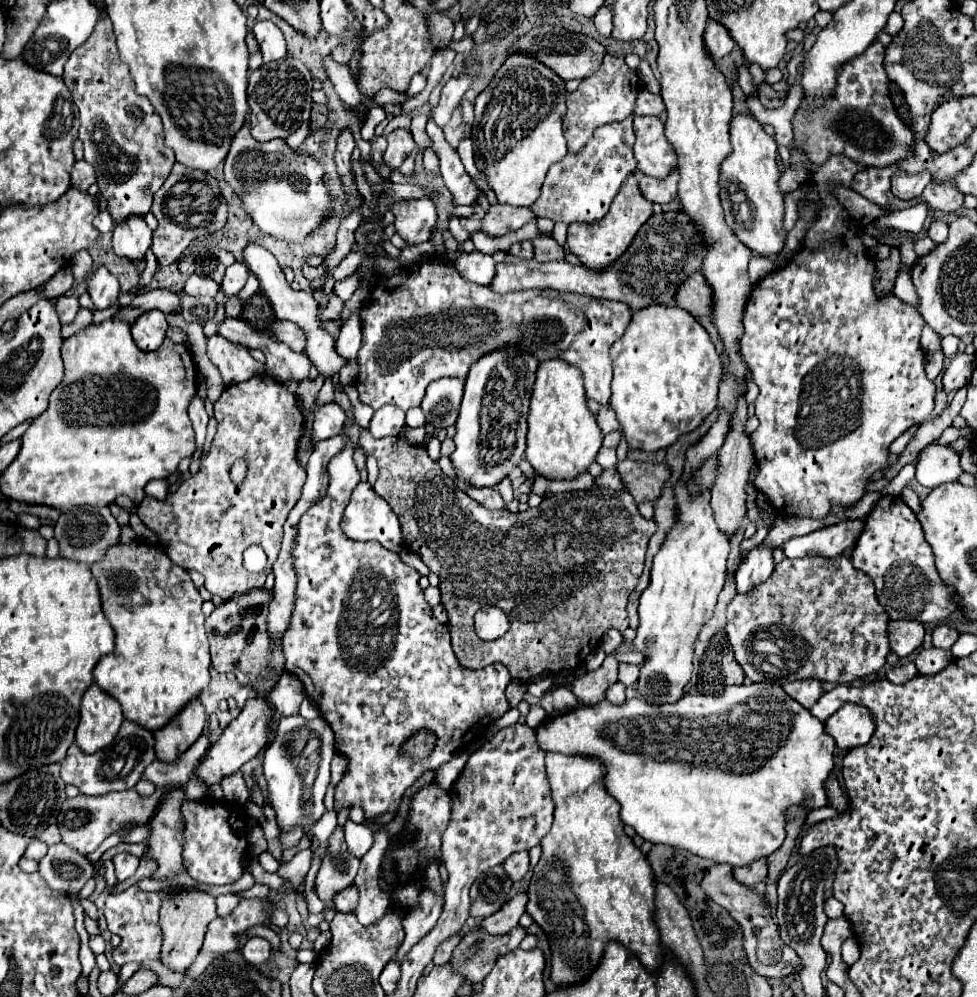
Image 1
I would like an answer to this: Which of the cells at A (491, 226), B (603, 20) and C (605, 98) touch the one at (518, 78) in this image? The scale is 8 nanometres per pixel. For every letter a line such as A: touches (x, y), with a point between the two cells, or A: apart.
A: touches (515, 205)
B: apart
C: touches (562, 122)

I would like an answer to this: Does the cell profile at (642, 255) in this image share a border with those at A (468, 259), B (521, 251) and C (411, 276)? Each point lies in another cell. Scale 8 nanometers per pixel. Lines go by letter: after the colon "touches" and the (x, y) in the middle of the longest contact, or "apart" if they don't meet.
A: touches (494, 274)
B: touches (520, 258)
C: touches (518, 290)

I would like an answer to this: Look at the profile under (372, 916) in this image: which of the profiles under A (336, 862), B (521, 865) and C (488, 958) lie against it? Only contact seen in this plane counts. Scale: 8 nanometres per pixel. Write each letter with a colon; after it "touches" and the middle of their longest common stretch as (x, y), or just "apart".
A: touches (357, 871)
B: apart
C: apart

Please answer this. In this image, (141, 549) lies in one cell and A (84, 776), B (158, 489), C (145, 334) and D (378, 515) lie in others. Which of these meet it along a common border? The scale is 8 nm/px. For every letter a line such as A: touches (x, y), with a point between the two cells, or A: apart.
A: touches (138, 724)
B: apart
C: apart
D: apart

